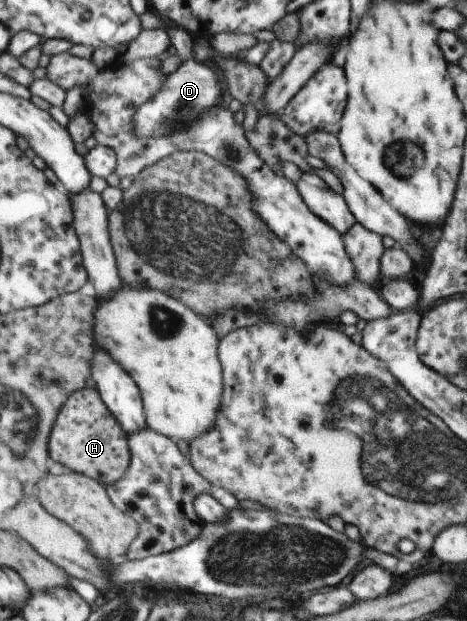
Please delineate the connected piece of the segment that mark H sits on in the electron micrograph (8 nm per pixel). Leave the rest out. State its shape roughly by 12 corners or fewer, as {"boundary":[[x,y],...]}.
{"boundary":[[97,388],[73,393],[52,461],[105,485],[132,464],[128,433]]}

